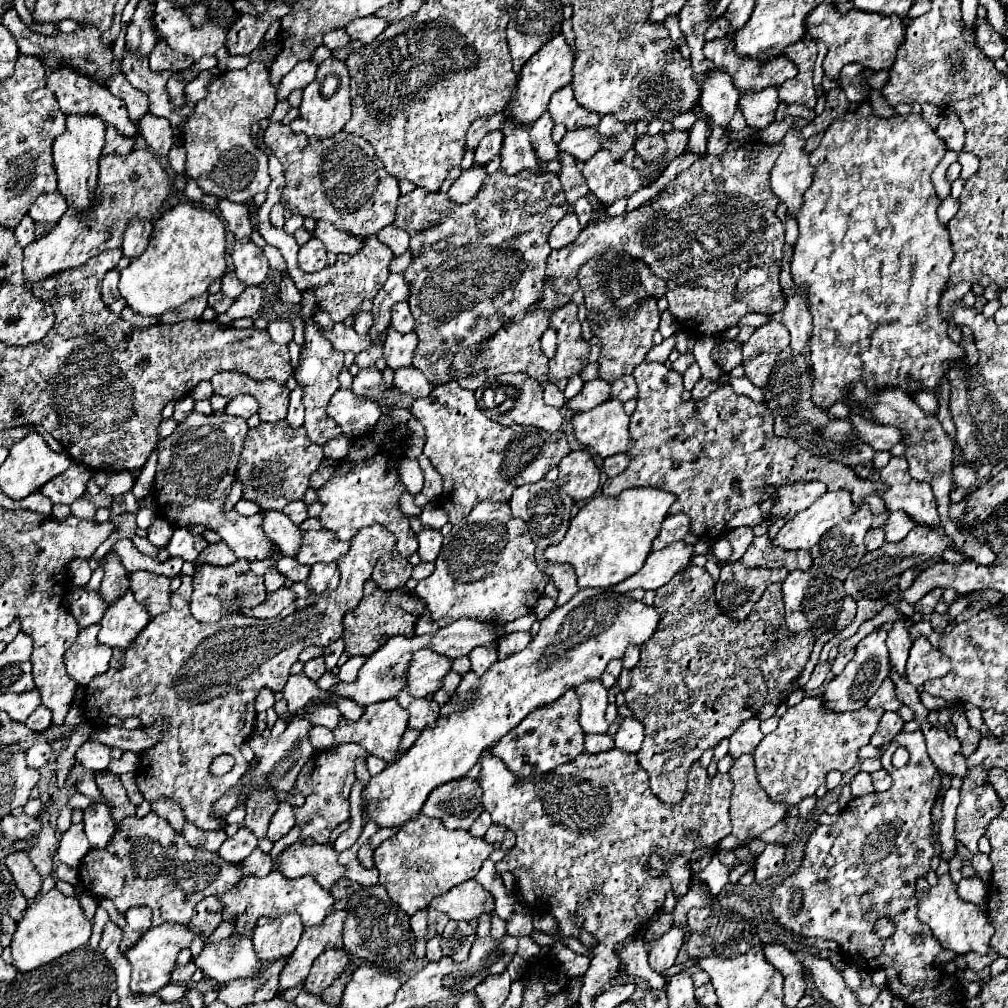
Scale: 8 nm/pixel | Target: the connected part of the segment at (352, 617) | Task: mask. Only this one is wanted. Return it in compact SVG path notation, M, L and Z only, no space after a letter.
M371 580L365 582L365 594L355 610L345 614L343 618L343 642L347 656L369 656L377 650L377 646L385 644L391 636L413 636L415 620L425 612L425 604L409 594L397 592L397 606L389 606L389 594L379 590Z

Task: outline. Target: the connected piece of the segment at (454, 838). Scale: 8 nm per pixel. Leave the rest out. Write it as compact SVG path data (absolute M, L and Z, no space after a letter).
M417 816L405 822L395 836L385 840L373 854L375 868L379 870L379 882L385 886L389 898L401 906L405 914L415 914L427 908L429 900L447 892L449 888L475 878L483 860L499 848L499 844L489 844L483 838L475 838L465 830L447 830L441 822L427 816Z

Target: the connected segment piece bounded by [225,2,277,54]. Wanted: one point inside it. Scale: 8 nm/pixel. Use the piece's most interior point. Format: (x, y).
(246, 35)

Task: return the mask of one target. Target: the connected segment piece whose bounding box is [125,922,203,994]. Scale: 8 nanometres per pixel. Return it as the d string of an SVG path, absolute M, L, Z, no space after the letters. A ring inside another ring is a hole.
M165 922L165 924L157 926L157 928L151 928L133 948L130 948L125 953L127 960L131 962L131 970L133 970L131 972L131 988L133 988L133 992L155 994L157 990L161 990L171 980L169 974L175 968L177 954L183 948L189 948L195 938L203 938L203 934L197 934L195 930L189 930L189 926L177 926L177 924ZM141 944L149 944L149 950L147 950L147 946L141 946Z

